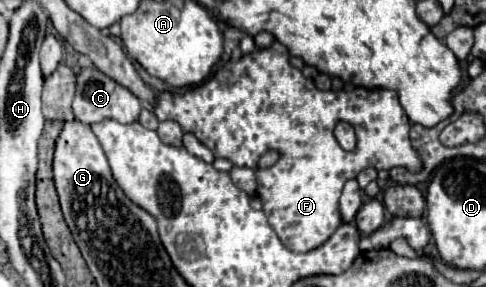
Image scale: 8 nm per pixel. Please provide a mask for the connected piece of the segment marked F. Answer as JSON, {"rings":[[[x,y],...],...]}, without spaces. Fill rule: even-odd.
{"rings":[[[275,41],[267,49],[255,49],[253,53],[243,55],[237,63],[229,61],[197,89],[189,89],[183,95],[161,93],[155,115],[159,121],[173,119],[183,127],[183,131],[193,131],[195,137],[205,147],[209,147],[215,157],[225,157],[233,165],[255,169],[259,183],[257,195],[263,201],[263,213],[267,215],[269,225],[275,229],[281,243],[295,253],[307,253],[311,249],[317,249],[335,233],[335,229],[341,225],[341,189],[345,181],[357,177],[357,173],[365,167],[405,167],[409,171],[421,171],[421,159],[409,143],[411,123],[395,91],[365,87],[355,87],[353,91],[321,91],[315,87],[313,81],[307,81],[303,73],[289,63],[289,51],[279,41]],[[337,121],[347,121],[351,127],[355,127],[355,151],[345,151],[337,143],[333,135]],[[269,149],[279,151],[281,157],[273,167],[261,171],[257,167],[257,161]]]}

